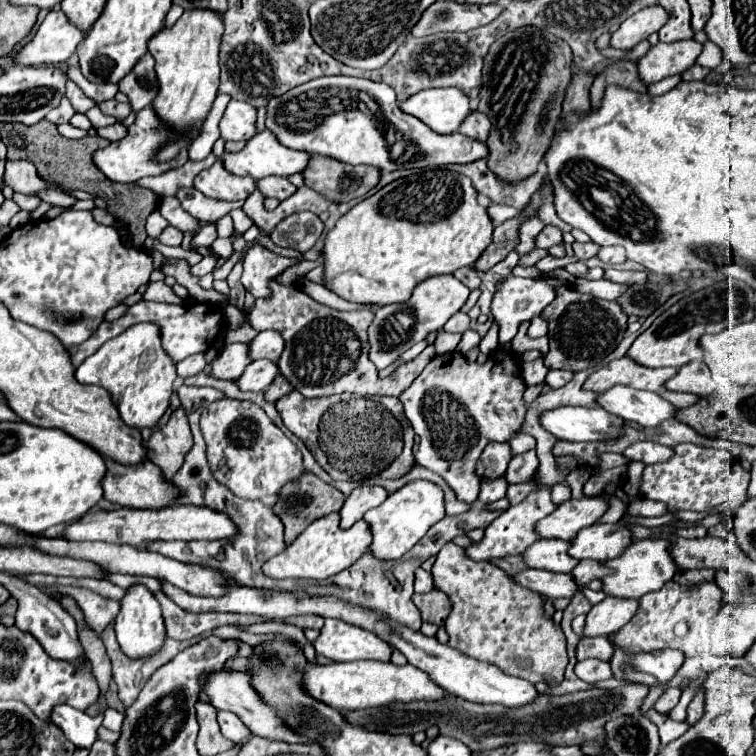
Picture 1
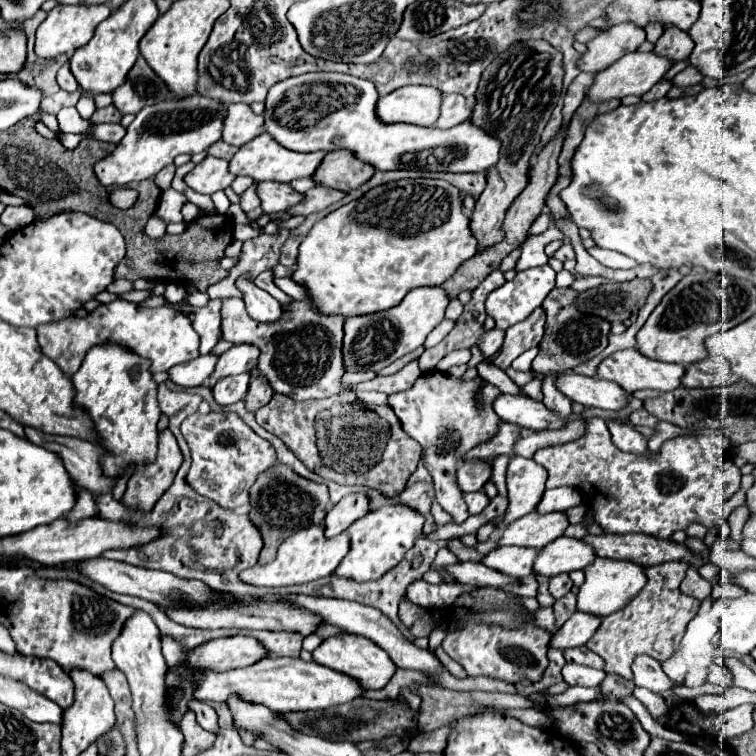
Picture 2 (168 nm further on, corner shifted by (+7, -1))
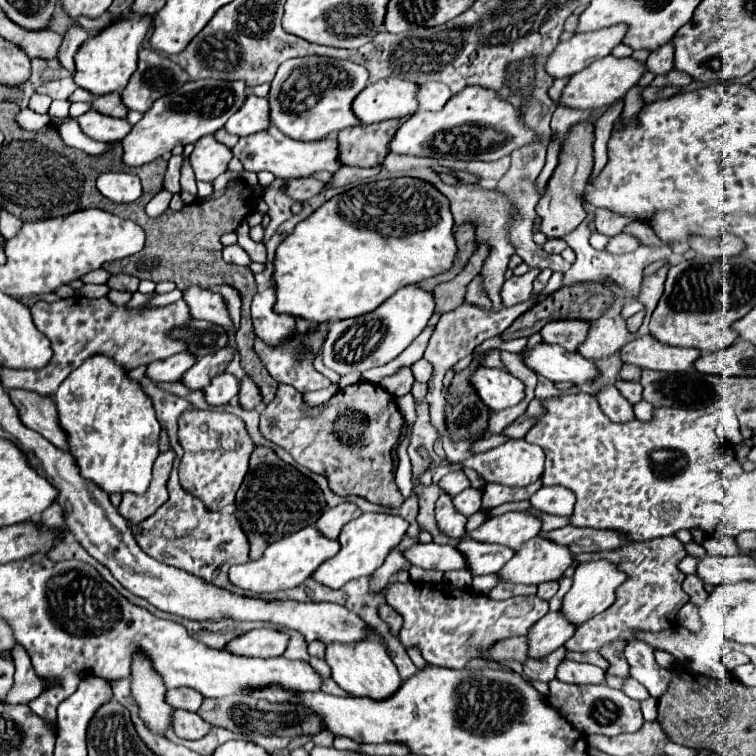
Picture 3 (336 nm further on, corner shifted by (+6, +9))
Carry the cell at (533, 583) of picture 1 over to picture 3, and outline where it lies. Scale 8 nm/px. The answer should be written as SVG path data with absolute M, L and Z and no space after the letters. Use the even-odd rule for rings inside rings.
M415 544L405 552L407 562L419 568L435 568L441 572L447 570L467 570L467 558L457 552L453 546L441 546L441 544Z

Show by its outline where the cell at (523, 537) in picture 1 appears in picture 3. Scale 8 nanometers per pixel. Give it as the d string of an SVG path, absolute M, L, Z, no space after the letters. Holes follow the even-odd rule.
M509 440L493 450L487 450L485 454L475 454L463 462L463 467L473 468L479 476L483 476L489 482L497 482L503 486L513 486L513 488L523 488L539 480L543 472L543 462L545 454L539 446L529 444L525 440Z

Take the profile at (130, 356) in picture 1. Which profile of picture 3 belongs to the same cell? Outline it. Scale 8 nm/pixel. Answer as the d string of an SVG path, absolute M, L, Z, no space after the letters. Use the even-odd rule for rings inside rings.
M97 354L85 360L77 370L73 370L69 378L65 378L61 388L55 392L55 402L59 410L59 424L67 432L71 454L75 456L81 468L81 476L99 484L107 494L143 494L151 482L151 468L159 454L161 426L155 418L153 402L143 392L141 384L137 380L131 380L129 372L121 364L115 364L115 360L111 360L105 354Z

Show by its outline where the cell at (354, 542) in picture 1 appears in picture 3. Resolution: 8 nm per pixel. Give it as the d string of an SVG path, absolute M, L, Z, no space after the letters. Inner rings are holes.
M307 526L287 538L281 538L281 540L269 544L265 554L257 562L233 566L229 570L229 580L235 586L239 586L243 590L251 590L255 594L287 590L287 588L301 584L305 578L309 578L325 560L333 558L339 550L341 550L341 544L337 540L321 536L321 532L315 526Z

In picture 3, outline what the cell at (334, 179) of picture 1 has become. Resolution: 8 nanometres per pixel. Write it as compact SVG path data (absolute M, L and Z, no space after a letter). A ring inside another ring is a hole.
M385 120L377 124L363 124L339 132L339 162L343 166L373 168L383 162L389 152L389 140L401 120Z

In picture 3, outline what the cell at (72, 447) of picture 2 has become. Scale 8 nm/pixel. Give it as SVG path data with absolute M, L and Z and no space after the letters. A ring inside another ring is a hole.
M11 390L11 402L17 406L19 418L27 428L39 432L57 448L69 452L69 440L65 430L59 426L57 408L51 396L41 396L29 390Z

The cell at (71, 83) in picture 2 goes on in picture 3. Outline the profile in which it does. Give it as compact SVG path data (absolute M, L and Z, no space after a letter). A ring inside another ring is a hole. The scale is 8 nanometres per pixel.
M73 26L73 28L69 28L69 32L65 34L63 44L61 44L61 48L59 48L57 60L59 60L59 64L61 64L67 72L71 72L71 74L75 72L73 56L75 56L75 52L77 52L77 48L83 44L85 38L89 38L87 32L85 32L81 26Z

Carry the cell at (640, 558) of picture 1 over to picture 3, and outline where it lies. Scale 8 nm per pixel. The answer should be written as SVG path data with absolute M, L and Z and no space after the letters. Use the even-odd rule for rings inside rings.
M591 560L585 564L579 564L575 568L575 576L573 576L573 586L571 590L565 594L563 600L563 608L561 612L575 624L583 624L585 620L597 616L599 612L605 612L607 608L613 606L615 598L617 598L617 588L625 582L627 574L621 572L613 562L609 560Z

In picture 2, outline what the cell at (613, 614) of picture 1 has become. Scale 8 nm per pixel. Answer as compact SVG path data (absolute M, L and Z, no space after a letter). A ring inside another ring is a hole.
M574 612L550 638L550 648L558 648L558 650L566 650L566 648L576 648L576 646L584 646L592 634L596 632L596 628L600 626L602 618L596 618L592 614L584 614L584 612Z

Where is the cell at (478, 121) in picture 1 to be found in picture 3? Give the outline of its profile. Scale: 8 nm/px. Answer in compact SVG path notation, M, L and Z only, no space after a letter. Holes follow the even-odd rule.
M429 82L429 84L421 84L421 92L419 92L419 108L421 110L431 110L437 112L441 110L449 98L453 96L453 92L441 84L441 82Z

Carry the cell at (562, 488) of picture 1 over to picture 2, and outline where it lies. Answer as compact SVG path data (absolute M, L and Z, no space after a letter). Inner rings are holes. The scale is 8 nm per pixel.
M552 488L546 490L542 500L538 502L536 510L540 514L550 514L550 512L568 512L570 508L578 506L584 502L584 496L576 488Z

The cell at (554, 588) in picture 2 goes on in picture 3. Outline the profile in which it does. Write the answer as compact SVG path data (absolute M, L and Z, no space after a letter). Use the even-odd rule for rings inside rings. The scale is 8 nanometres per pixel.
M543 582L539 584L539 590L537 590L537 596L541 596L543 600L551 600L553 594L559 590L559 582Z

